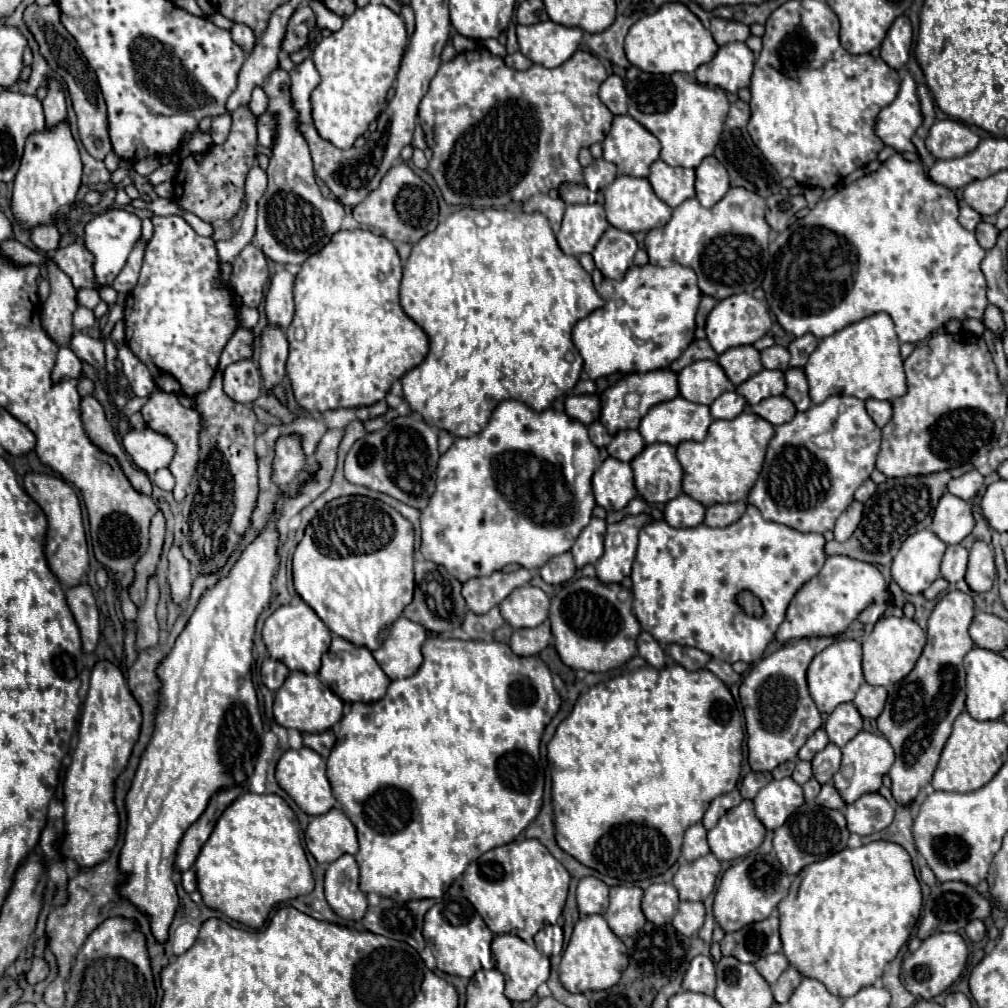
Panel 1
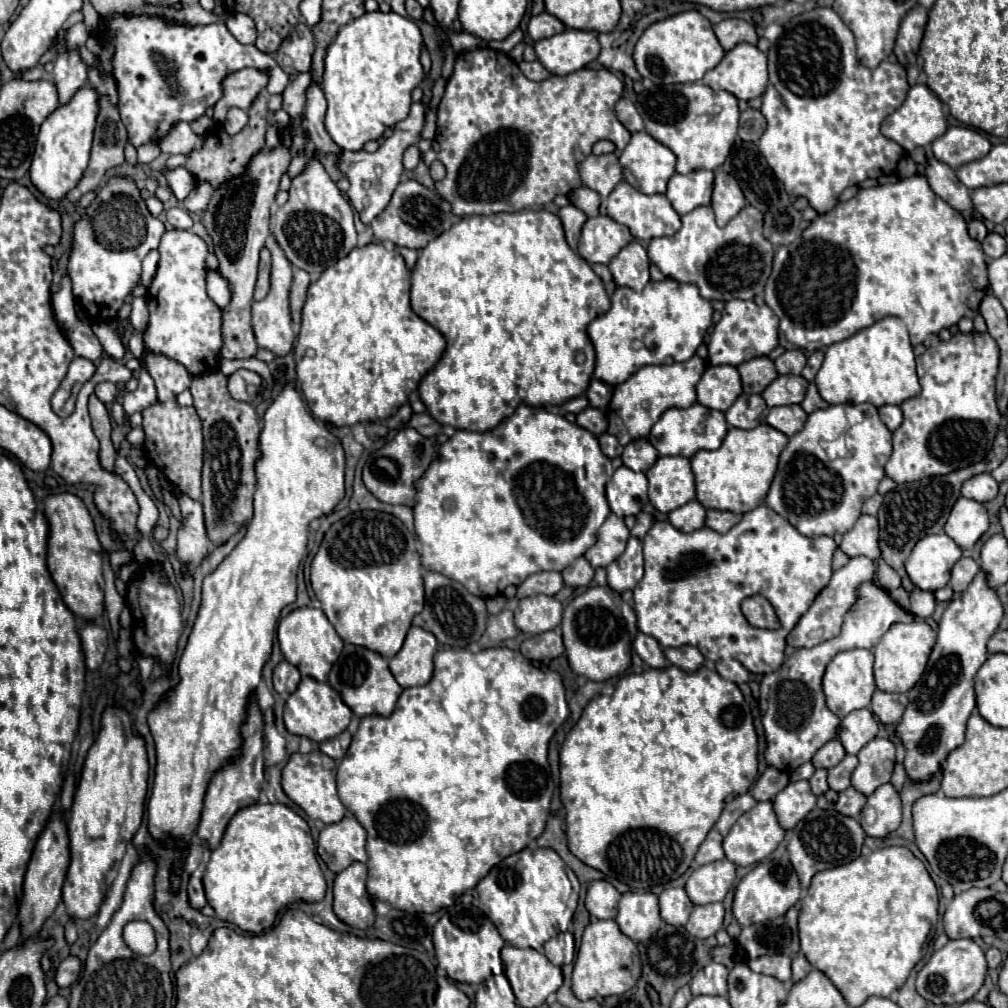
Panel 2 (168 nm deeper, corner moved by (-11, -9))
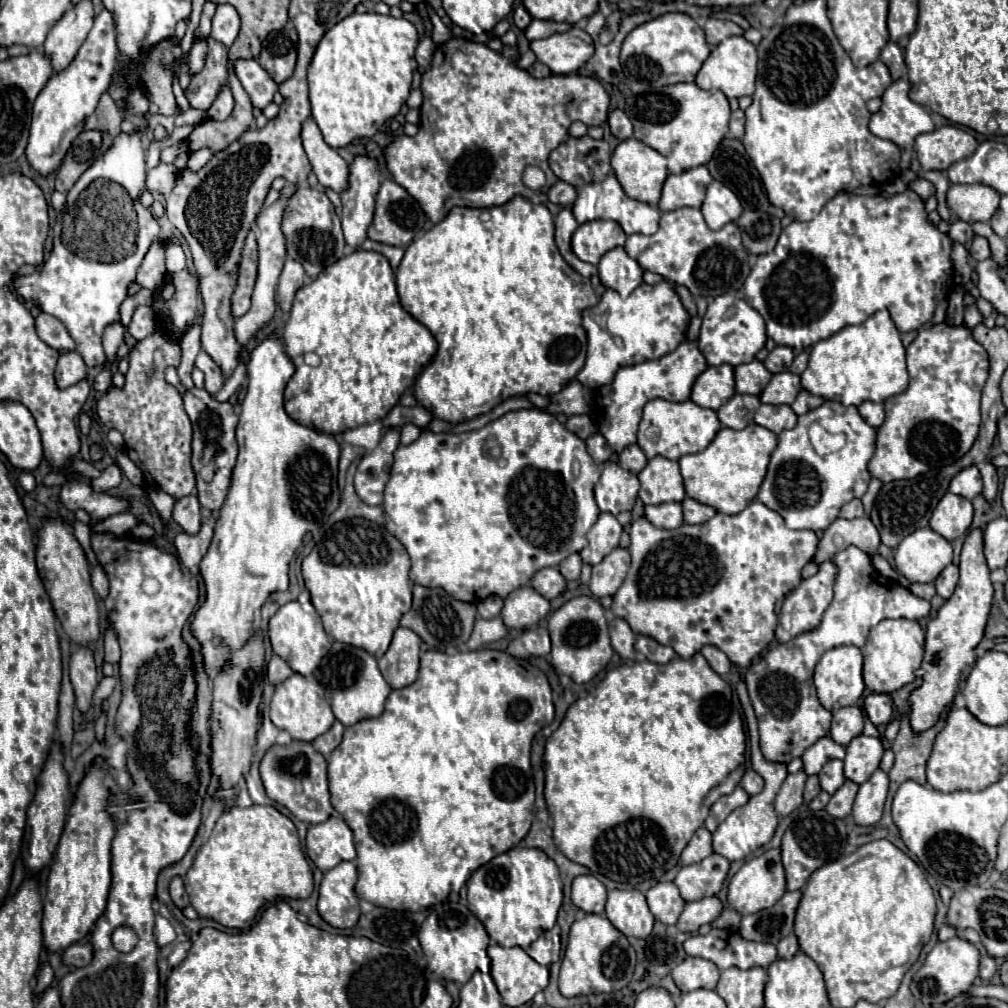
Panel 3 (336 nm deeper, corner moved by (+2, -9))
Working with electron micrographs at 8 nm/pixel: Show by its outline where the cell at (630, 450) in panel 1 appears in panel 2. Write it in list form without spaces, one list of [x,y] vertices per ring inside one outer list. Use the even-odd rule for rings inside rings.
[[[648,439],[630,441],[622,451],[622,463],[632,471],[648,471],[658,459],[658,451],[650,445]]]

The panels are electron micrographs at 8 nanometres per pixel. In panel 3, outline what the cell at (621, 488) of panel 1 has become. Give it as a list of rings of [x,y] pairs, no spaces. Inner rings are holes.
[[[605,463],[601,479],[595,485],[595,501],[597,501],[597,505],[599,505],[601,511],[619,515],[621,511],[631,511],[633,509],[635,499],[637,499],[637,491],[639,491],[639,479],[637,479],[637,475],[621,469],[619,463]]]

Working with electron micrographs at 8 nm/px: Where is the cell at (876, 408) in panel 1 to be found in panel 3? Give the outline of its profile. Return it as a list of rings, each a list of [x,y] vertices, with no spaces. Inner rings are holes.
[[[865,401],[865,403],[861,403],[857,409],[859,409],[861,417],[863,417],[871,427],[875,427],[875,429],[885,421],[885,413],[883,413],[883,405],[881,405],[881,403]]]

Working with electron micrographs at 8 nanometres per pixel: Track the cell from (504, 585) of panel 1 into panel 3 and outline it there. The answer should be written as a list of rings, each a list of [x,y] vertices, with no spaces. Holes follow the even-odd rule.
[[[547,567],[547,569],[541,569],[531,579],[529,587],[533,587],[545,599],[555,599],[557,595],[561,595],[567,589],[567,581],[565,581],[565,577],[561,577],[557,567]]]

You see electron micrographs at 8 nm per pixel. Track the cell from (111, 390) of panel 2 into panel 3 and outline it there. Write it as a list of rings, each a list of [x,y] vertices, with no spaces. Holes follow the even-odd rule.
[[[105,365],[103,369],[101,369],[101,373],[95,377],[95,383],[93,383],[93,387],[99,391],[99,393],[105,393],[109,387],[111,387],[111,367],[109,365]]]

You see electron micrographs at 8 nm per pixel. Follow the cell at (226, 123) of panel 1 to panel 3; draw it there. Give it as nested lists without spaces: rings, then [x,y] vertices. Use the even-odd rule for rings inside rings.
[[[223,85],[221,91],[219,91],[219,95],[217,95],[217,99],[215,99],[213,105],[207,109],[207,115],[209,115],[211,119],[223,121],[223,119],[229,117],[229,113],[233,113],[233,95],[231,95],[231,89],[229,89],[227,85]]]

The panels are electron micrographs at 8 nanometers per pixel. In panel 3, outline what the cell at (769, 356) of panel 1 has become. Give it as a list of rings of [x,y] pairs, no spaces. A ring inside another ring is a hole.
[[[775,347],[769,357],[763,361],[763,365],[771,371],[771,373],[783,373],[783,371],[789,371],[791,363],[793,363],[793,349],[789,347]]]

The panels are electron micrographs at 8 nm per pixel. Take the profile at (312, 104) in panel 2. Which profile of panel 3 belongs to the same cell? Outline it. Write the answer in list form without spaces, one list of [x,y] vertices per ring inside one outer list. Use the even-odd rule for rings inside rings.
[[[309,117],[303,123],[303,147],[311,161],[313,173],[325,189],[333,189],[335,193],[343,193],[349,187],[349,165],[345,159],[323,141],[323,135],[317,123]]]

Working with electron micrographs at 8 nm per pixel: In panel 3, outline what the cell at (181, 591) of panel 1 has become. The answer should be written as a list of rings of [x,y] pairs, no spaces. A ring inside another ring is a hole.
[[[197,495],[181,497],[173,509],[173,519],[181,525],[185,533],[197,533],[201,527],[201,505]]]

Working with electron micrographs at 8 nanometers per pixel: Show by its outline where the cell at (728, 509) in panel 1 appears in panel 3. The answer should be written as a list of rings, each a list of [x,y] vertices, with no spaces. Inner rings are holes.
[[[685,497],[685,499],[681,501],[681,505],[683,505],[685,523],[689,523],[689,525],[705,523],[705,521],[709,521],[709,519],[717,513],[713,507],[703,505],[703,503],[699,503],[699,501],[695,501],[695,499],[689,499],[689,497]]]

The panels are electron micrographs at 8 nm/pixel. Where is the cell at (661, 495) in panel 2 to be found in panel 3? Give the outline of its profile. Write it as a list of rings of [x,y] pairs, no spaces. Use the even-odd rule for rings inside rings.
[[[653,457],[639,473],[639,497],[645,505],[661,505],[685,499],[679,463],[667,457]]]

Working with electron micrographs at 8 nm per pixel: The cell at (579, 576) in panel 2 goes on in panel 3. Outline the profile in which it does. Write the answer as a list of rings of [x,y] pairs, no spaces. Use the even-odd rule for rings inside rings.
[[[579,553],[569,555],[569,557],[559,565],[559,571],[561,571],[561,575],[563,575],[567,581],[579,579],[579,573],[581,573],[581,557],[579,557]]]

